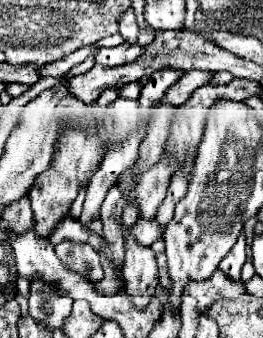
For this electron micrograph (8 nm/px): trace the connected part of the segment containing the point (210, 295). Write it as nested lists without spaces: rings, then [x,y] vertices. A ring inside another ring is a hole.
[[[219,268],[207,280],[191,280],[191,284],[183,290],[183,296],[193,296],[197,300],[199,312],[205,311],[219,298],[235,298],[239,294],[245,294],[245,284],[241,280],[229,280]]]

